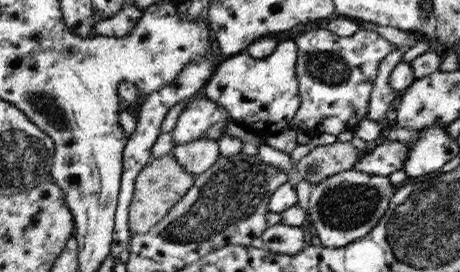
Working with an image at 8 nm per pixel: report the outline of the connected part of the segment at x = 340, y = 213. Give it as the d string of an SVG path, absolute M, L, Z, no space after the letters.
M354 169L314 184L308 203L308 221L314 225L315 243L329 248L341 248L368 235L385 214L396 190L389 176L370 175Z

